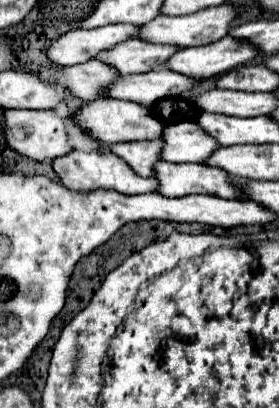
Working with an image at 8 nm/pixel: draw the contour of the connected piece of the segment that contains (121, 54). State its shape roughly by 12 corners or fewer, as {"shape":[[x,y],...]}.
{"shape":[[128,40],[98,58],[122,76],[164,66],[182,48]]}

